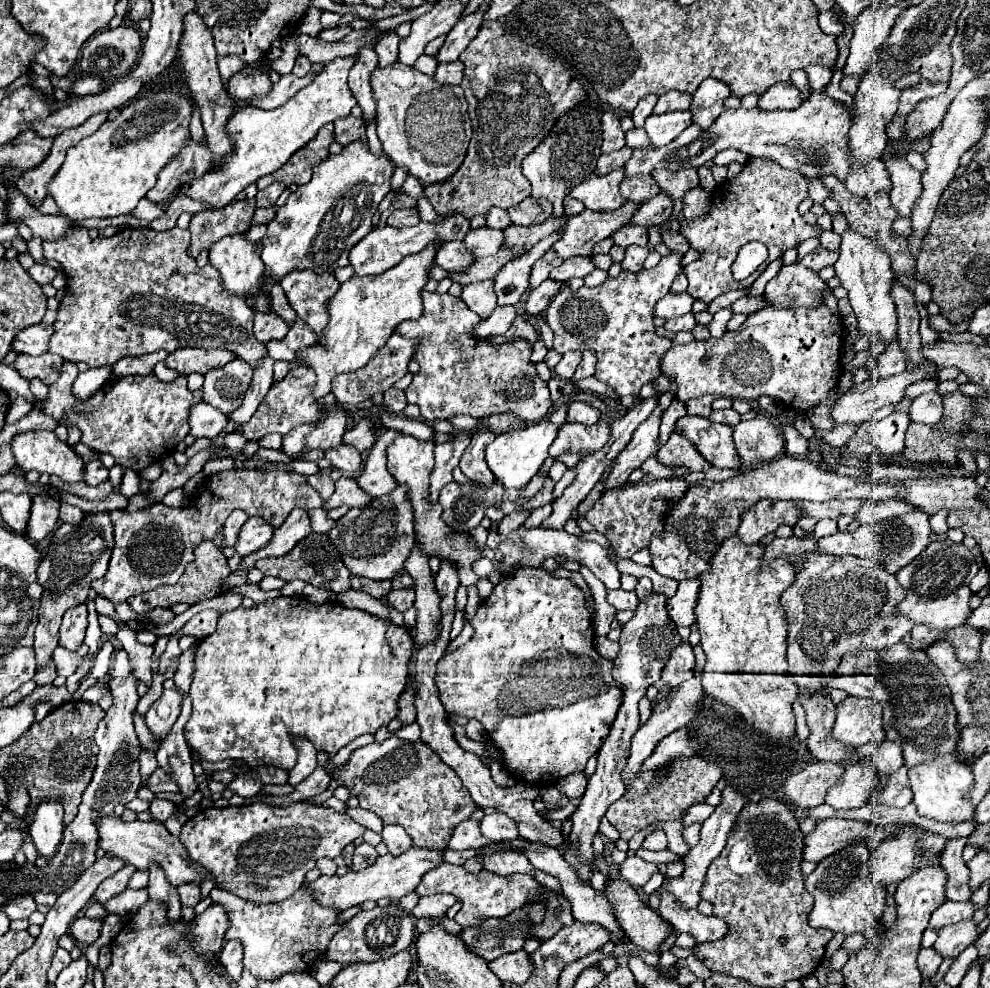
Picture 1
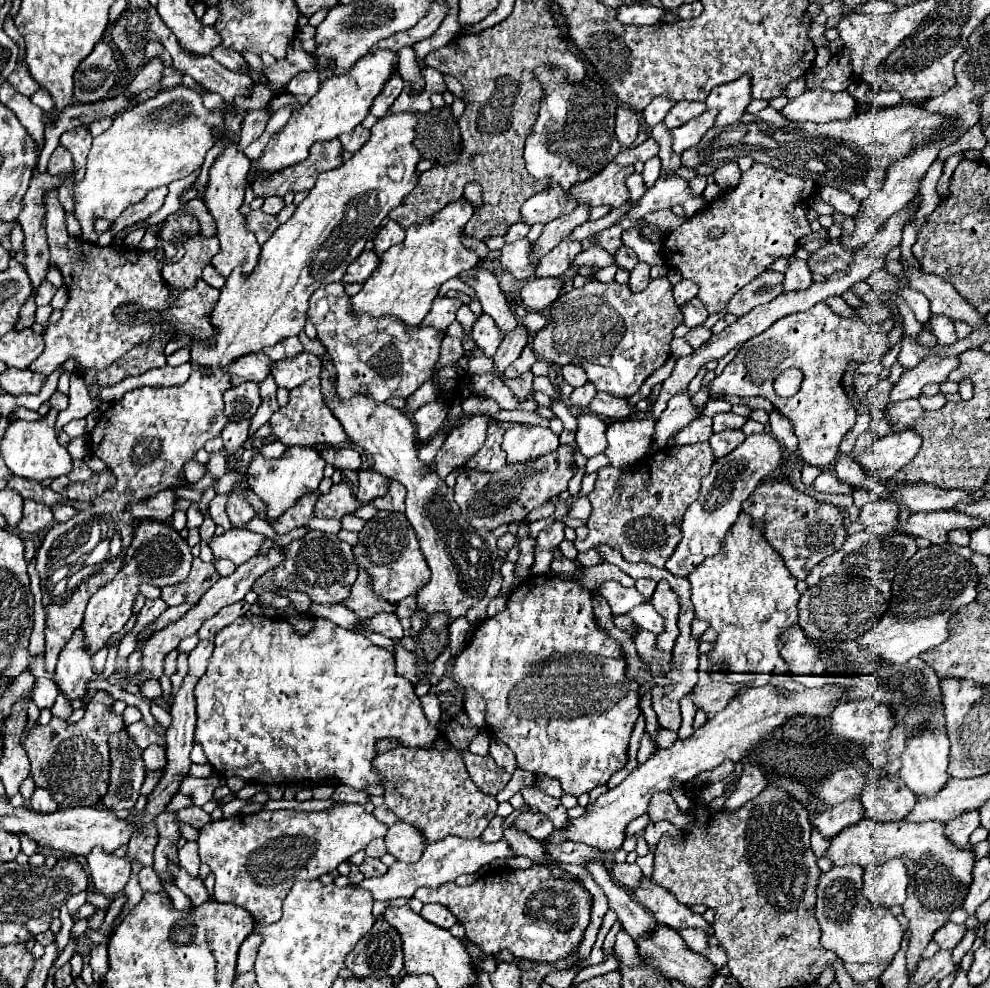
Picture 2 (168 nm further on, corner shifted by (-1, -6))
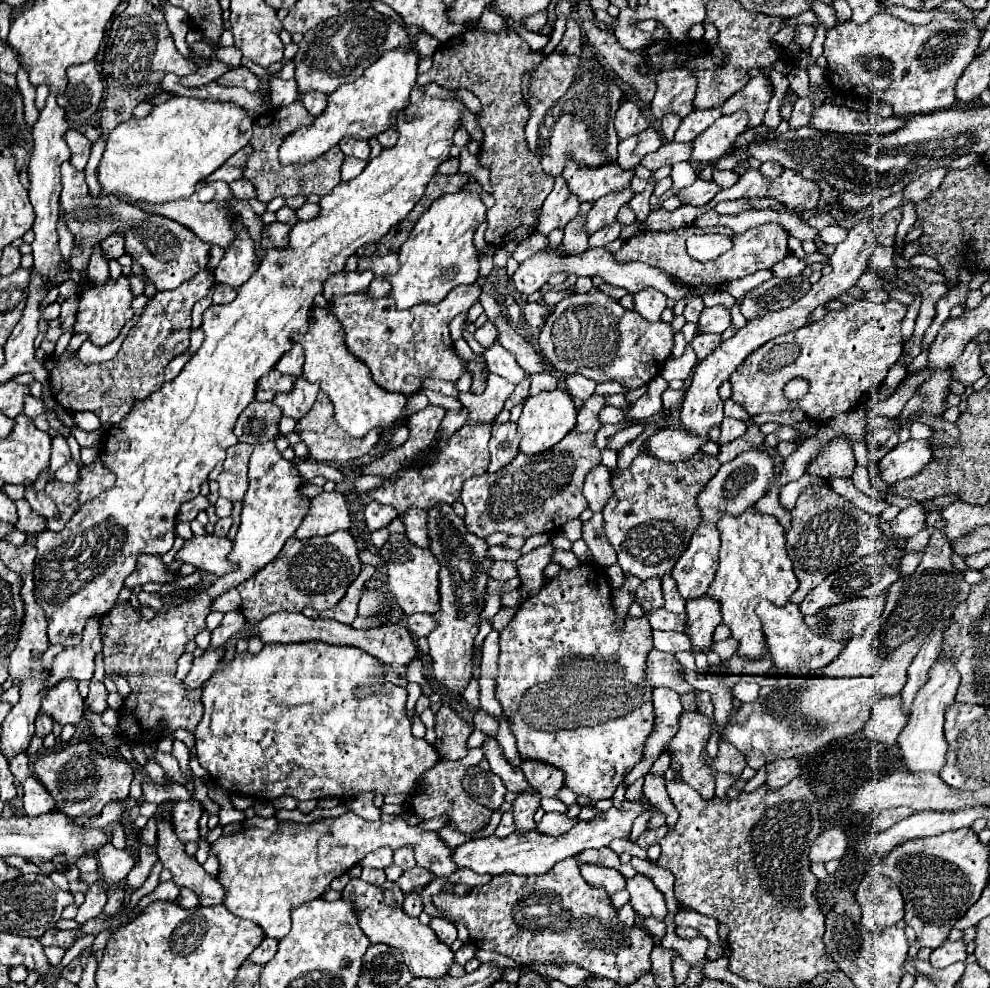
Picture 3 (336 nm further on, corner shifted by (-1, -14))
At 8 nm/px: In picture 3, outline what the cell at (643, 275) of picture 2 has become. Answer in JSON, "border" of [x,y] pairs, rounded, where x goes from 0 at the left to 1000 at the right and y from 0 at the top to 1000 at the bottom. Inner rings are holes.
{"border":[[[646,294],[640,298],[640,310],[648,322],[655,326],[665,326],[667,318],[673,312],[673,302],[665,294]]]}

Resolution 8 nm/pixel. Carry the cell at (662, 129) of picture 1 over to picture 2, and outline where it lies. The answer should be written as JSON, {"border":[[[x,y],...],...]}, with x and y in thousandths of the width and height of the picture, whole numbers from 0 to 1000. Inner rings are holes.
{"border":[[[713,111],[705,119],[699,119],[693,126],[679,130],[677,132],[679,152],[683,156],[687,156],[687,154],[703,148],[703,144],[707,144],[707,140],[713,136],[713,132],[721,126],[721,119],[723,119],[723,111]]]}

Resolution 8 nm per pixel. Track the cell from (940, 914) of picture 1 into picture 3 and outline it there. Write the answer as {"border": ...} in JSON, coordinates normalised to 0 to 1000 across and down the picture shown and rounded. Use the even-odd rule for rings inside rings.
{"border":[[[956,951],[954,957],[949,957],[949,960],[945,960],[945,962],[941,964],[939,976],[941,976],[943,980],[956,980],[956,978],[960,978],[960,976],[964,976],[964,974],[976,972],[976,968],[978,968],[978,966],[976,966],[976,955],[974,955],[972,951],[968,951],[968,953]]]}

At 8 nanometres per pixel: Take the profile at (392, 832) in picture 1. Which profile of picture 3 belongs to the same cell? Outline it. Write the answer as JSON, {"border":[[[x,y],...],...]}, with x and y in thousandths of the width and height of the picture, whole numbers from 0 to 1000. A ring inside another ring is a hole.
{"border":[[[404,858],[404,860],[400,860],[400,862],[398,862],[398,874],[404,877],[406,881],[414,881],[414,879],[418,879],[418,877],[420,877],[420,870],[418,870],[416,860],[412,860],[412,858]]]}

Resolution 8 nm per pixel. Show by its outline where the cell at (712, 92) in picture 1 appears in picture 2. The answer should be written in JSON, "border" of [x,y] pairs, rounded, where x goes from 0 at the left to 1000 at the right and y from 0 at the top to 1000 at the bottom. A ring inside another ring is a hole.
{"border":[[[749,77],[743,83],[723,87],[715,95],[713,107],[725,111],[721,128],[737,128],[739,123],[745,123],[749,119],[752,109],[758,101],[760,101],[760,97],[758,97],[758,79]]]}

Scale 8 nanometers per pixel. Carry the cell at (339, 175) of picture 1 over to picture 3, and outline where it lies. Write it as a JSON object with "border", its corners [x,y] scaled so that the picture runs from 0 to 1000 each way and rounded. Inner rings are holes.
{"border":[[[461,95],[453,97],[453,99],[436,99],[436,97],[426,97],[424,103],[420,105],[414,105],[412,107],[412,113],[418,117],[416,123],[410,123],[410,119],[402,119],[400,123],[400,130],[402,130],[402,144],[398,150],[388,150],[386,156],[378,162],[372,164],[370,172],[360,178],[358,182],[349,184],[349,186],[341,186],[333,196],[325,198],[323,202],[323,217],[321,221],[317,223],[311,223],[311,225],[301,225],[295,233],[293,233],[293,249],[283,253],[283,251],[273,251],[267,259],[267,267],[263,267],[263,271],[259,273],[259,277],[240,291],[240,300],[236,306],[232,308],[226,308],[226,310],[218,310],[214,308],[206,320],[204,320],[204,332],[206,332],[206,338],[208,338],[208,344],[204,348],[202,354],[196,356],[196,360],[192,362],[192,366],[186,370],[186,374],[174,385],[174,387],[168,387],[164,391],[164,395],[152,399],[149,403],[145,403],[145,407],[137,407],[137,411],[133,413],[133,419],[129,419],[129,423],[125,423],[125,427],[119,427],[117,431],[111,431],[109,437],[107,437],[107,449],[105,449],[105,455],[101,460],[101,464],[105,466],[105,470],[117,480],[117,490],[111,494],[111,496],[105,496],[101,502],[97,502],[93,508],[87,508],[85,512],[81,512],[77,516],[77,520],[69,526],[69,530],[65,532],[63,538],[53,538],[53,536],[44,536],[36,543],[36,557],[38,557],[38,563],[36,563],[36,573],[34,573],[34,601],[36,601],[36,609],[42,613],[44,621],[46,621],[46,628],[48,628],[48,650],[51,652],[63,652],[63,654],[77,654],[81,652],[81,646],[83,646],[83,638],[87,634],[87,628],[91,626],[101,626],[105,623],[119,607],[119,601],[121,597],[125,595],[125,587],[135,579],[137,575],[137,569],[139,569],[139,563],[141,561],[168,561],[174,553],[176,553],[176,547],[178,547],[178,522],[182,520],[182,512],[194,504],[198,504],[202,500],[202,492],[204,488],[208,488],[210,480],[214,478],[214,474],[220,470],[220,468],[226,468],[228,464],[228,455],[240,447],[240,443],[236,441],[236,431],[238,431],[238,425],[242,421],[242,417],[253,409],[257,407],[257,399],[259,399],[259,393],[261,393],[261,387],[265,381],[269,381],[277,370],[279,366],[295,352],[295,336],[307,336],[311,332],[311,318],[313,318],[313,310],[317,308],[317,302],[321,298],[325,298],[327,294],[327,285],[335,279],[335,277],[341,277],[347,273],[347,267],[349,263],[362,255],[362,251],[368,251],[368,249],[374,249],[378,245],[382,245],[388,237],[392,237],[394,231],[398,231],[400,227],[404,227],[412,217],[414,213],[420,209],[420,204],[426,200],[434,180],[442,174],[442,168],[446,164],[451,164],[455,160],[455,150],[457,150],[457,138],[459,134],[467,128],[467,111],[469,111],[469,103],[467,99],[463,99]]]}

